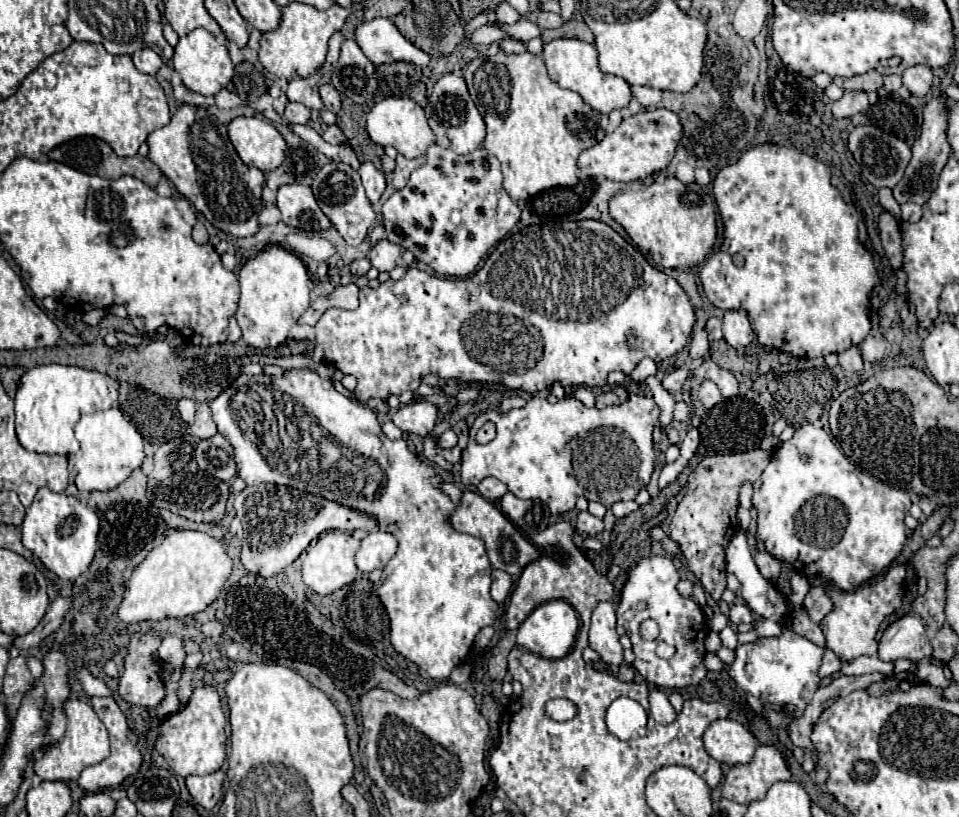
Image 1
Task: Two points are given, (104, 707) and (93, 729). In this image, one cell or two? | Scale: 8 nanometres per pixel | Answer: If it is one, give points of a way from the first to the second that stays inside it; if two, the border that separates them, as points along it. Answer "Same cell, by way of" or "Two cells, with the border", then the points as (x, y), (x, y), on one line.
Two cells, with the border (77, 781), (81, 772), (87, 766), (99, 764), (110, 754), (110, 738), (107, 729), (87, 700)

